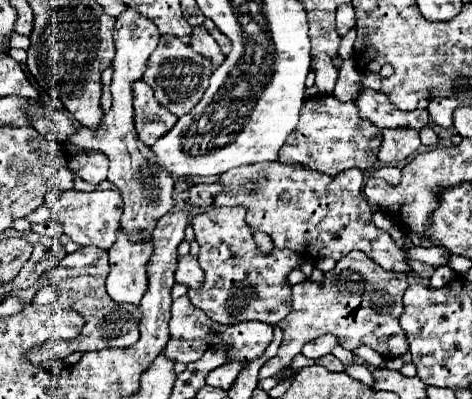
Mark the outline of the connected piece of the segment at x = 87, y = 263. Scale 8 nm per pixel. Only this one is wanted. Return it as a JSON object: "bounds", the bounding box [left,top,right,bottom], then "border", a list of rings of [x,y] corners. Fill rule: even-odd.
{"bounds":[28,246,142,366],"border":[[[84,246],[72,254],[66,254],[66,258],[50,272],[48,284],[54,284],[58,288],[58,300],[66,310],[74,310],[84,316],[86,324],[78,338],[74,340],[48,340],[46,344],[34,348],[28,352],[28,360],[38,366],[44,360],[54,360],[54,358],[66,358],[74,352],[92,352],[92,350],[102,350],[102,348],[126,348],[138,342],[140,338],[140,316],[142,310],[134,304],[118,304],[114,302],[108,292],[106,292],[106,276],[108,276],[108,260],[106,260],[106,250],[94,248],[94,246]]]}

